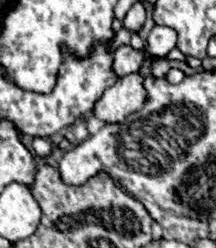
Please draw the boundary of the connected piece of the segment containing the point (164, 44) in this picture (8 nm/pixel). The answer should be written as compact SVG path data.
M154 25L146 41L146 53L152 57L166 57L170 49L176 47L176 31L172 27Z

